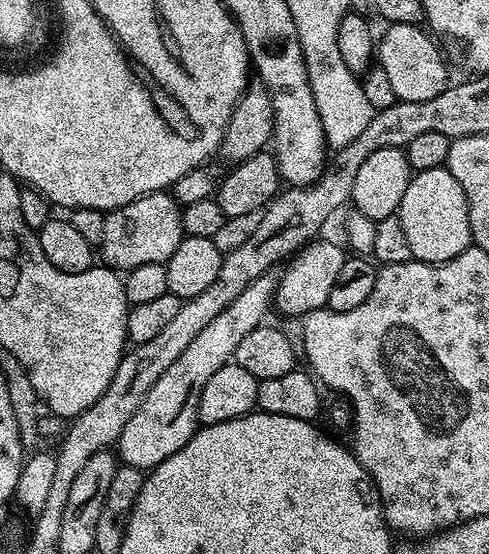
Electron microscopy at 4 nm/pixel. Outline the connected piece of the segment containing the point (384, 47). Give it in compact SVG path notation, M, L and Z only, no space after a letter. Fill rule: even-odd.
M390 24L384 30L386 32L382 36L380 33L375 44L375 60L386 72L397 99L403 102L428 102L430 98L435 98L435 94L443 94L443 90L451 83L451 77L449 77L449 68L445 65L445 56L437 49L438 41L424 27L415 24Z

